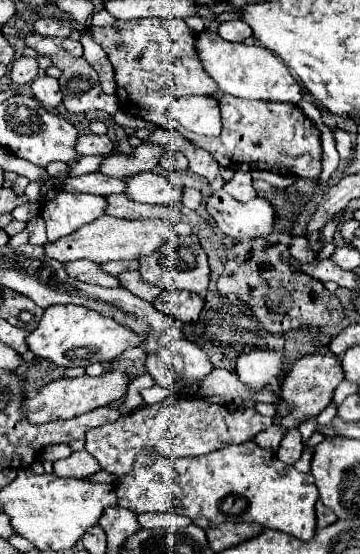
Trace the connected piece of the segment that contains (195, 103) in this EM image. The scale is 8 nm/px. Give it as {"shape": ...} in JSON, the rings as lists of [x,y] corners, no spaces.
{"shape":[[[212,96],[178,98],[170,106],[170,118],[198,134],[206,136],[220,134],[220,102]]]}

